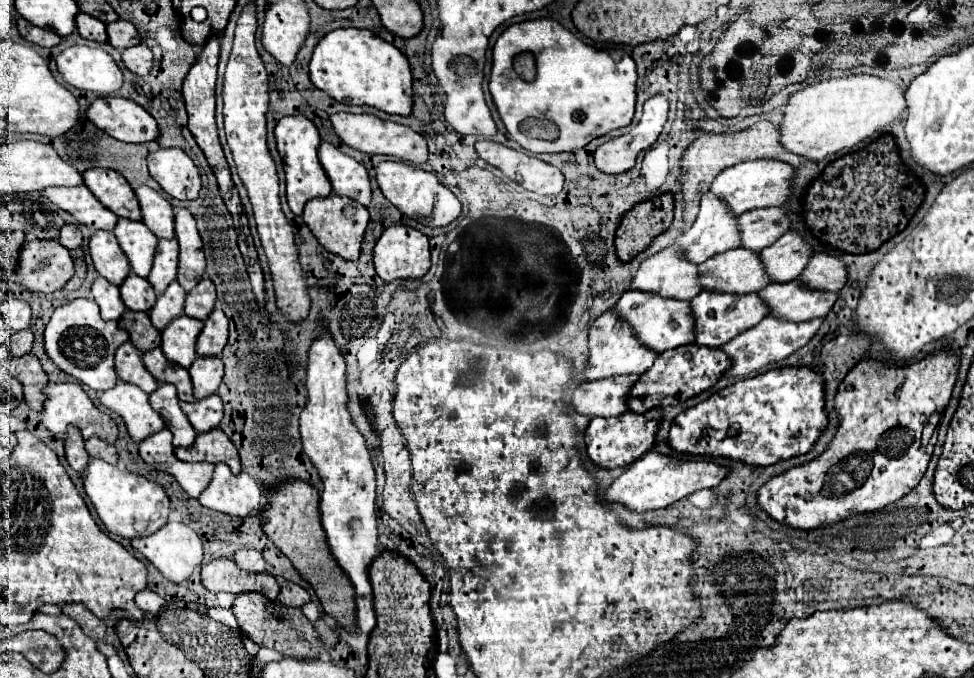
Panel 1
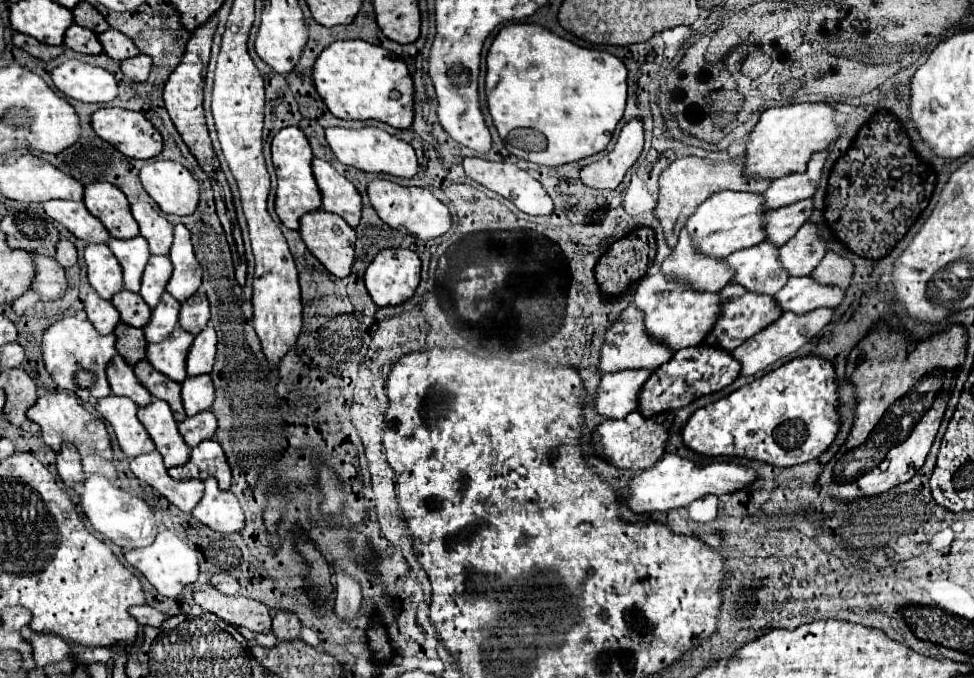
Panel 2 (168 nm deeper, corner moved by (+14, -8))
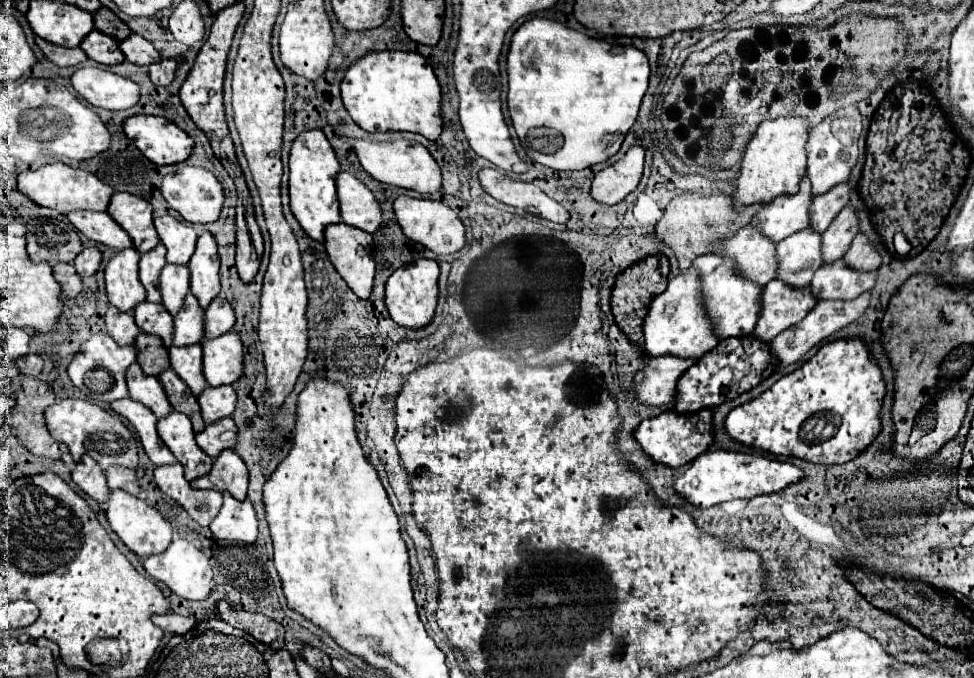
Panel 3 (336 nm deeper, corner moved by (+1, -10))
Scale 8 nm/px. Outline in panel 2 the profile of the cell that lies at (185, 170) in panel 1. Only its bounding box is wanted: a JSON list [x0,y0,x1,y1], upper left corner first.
[140,160,200,214]

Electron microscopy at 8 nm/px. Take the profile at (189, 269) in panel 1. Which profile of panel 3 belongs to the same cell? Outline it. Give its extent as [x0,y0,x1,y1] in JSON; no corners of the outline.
[187,232,219,308]

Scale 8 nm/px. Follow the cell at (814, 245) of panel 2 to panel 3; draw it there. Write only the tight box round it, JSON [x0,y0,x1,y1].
[821,206,859,264]

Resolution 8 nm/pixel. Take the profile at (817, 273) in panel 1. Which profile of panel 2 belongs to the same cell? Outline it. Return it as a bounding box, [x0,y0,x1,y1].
[810,250,854,288]

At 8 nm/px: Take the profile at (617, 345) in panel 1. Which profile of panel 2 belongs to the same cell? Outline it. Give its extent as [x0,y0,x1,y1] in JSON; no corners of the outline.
[598,304,674,374]

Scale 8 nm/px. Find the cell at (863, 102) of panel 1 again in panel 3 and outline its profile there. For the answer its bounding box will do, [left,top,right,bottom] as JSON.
[735,116,811,208]

